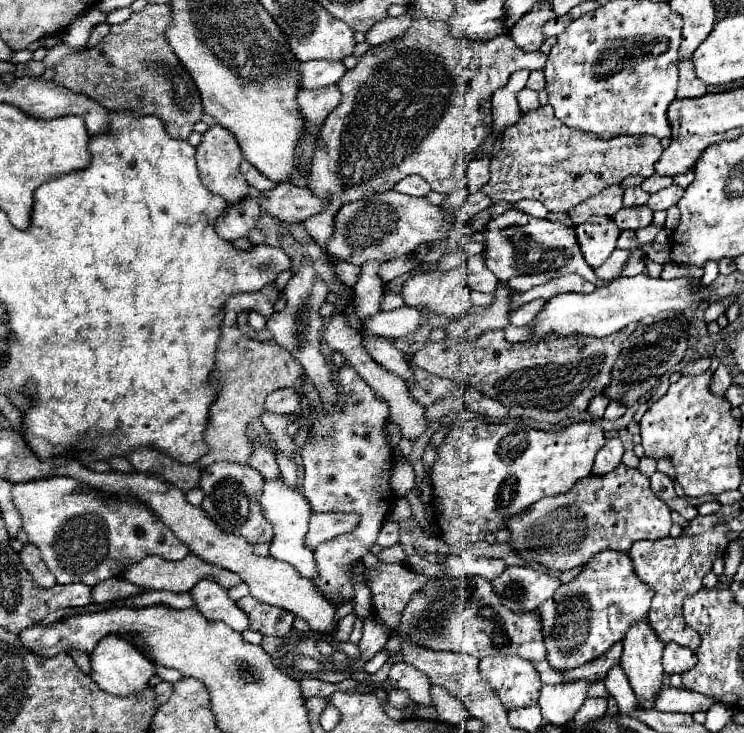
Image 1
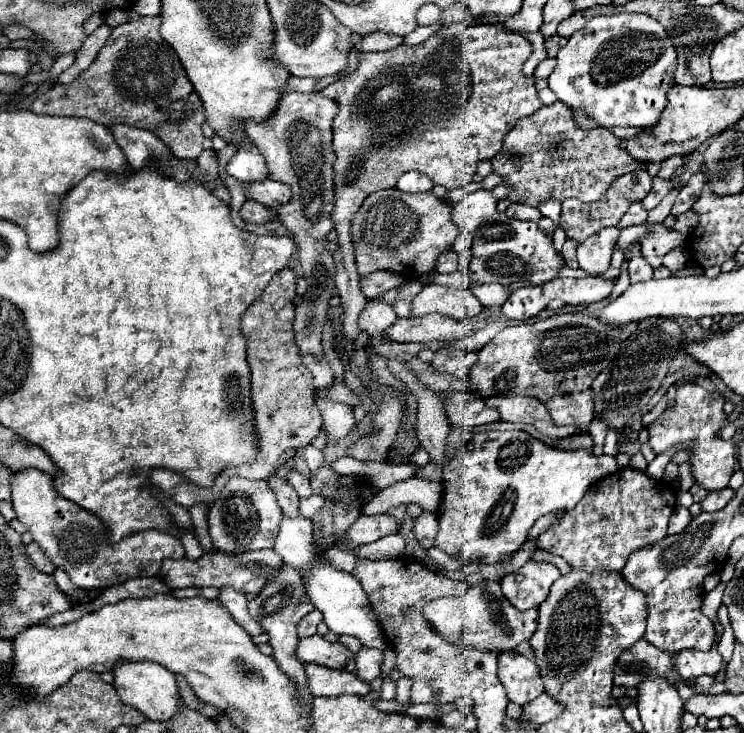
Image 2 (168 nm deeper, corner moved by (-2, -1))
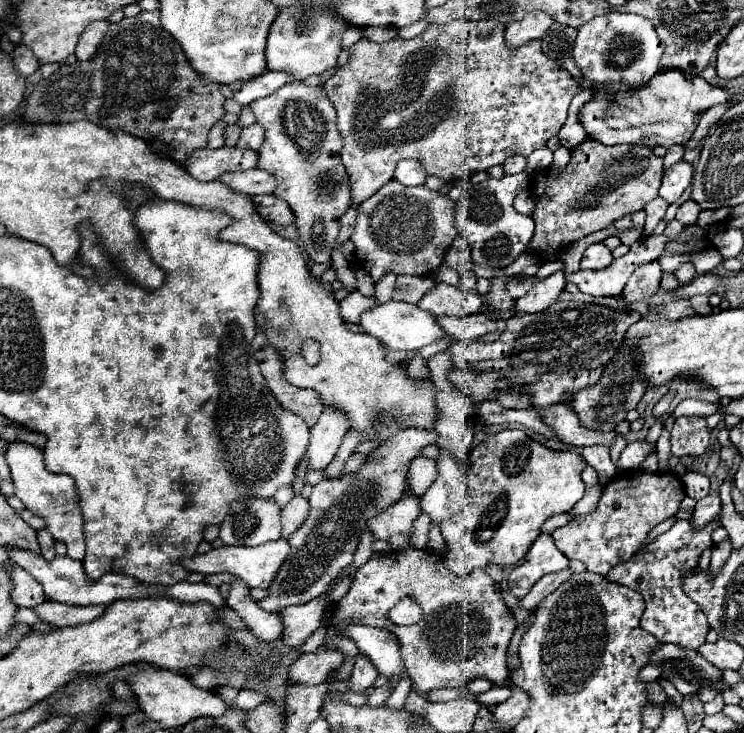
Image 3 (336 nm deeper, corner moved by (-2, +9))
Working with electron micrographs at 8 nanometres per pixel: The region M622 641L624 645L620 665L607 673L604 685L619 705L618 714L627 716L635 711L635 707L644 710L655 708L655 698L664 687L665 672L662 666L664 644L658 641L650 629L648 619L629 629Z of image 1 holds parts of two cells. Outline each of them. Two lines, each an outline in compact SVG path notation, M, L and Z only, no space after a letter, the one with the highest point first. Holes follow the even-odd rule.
M648 619L640 622L640 625L629 629L623 641L623 652L620 667L623 669L629 685L635 693L636 707L644 710L655 708L655 698L663 686L663 675L665 674L662 666L662 655L664 644L656 638L653 630L650 629Z
M620 665L615 666L612 671L607 673L604 682L608 692L611 694L610 696L613 696L619 705L618 714L627 716L633 713L636 707L635 693L633 693L629 680Z

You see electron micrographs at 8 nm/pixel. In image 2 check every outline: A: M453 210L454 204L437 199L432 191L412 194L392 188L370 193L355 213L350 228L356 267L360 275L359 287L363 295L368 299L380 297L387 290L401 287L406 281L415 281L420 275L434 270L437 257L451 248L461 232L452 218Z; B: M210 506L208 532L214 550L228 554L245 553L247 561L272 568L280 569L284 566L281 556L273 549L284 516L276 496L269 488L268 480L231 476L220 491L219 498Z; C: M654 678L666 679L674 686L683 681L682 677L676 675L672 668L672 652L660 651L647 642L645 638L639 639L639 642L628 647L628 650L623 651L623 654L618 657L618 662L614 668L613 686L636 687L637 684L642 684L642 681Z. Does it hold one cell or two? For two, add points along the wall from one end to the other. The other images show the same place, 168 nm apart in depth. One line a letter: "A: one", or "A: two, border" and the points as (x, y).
A: two, border (360, 276), (373, 270), (381, 269), (401, 274), (407, 280)
B: two, border (272, 548), (269, 546), (248, 550), (245, 553)
C: one

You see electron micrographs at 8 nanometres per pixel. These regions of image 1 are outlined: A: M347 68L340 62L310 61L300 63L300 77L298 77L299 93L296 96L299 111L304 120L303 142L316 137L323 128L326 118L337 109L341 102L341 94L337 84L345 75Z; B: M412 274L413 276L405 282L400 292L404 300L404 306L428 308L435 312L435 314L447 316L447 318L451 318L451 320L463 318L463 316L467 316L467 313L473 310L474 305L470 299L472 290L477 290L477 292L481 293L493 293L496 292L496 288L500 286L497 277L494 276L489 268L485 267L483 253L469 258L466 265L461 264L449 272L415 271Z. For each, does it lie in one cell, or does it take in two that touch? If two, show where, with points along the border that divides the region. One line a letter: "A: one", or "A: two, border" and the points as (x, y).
A: two, border (335, 85), (311, 90), (300, 89)
B: two, border (466, 265), (465, 284), (471, 290)

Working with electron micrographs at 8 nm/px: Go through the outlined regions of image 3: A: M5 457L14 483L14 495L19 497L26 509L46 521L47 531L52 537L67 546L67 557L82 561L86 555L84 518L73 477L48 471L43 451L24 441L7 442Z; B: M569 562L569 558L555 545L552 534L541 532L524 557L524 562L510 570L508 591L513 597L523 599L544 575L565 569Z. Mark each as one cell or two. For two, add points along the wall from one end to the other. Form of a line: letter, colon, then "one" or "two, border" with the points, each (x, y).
A: one
B: one

